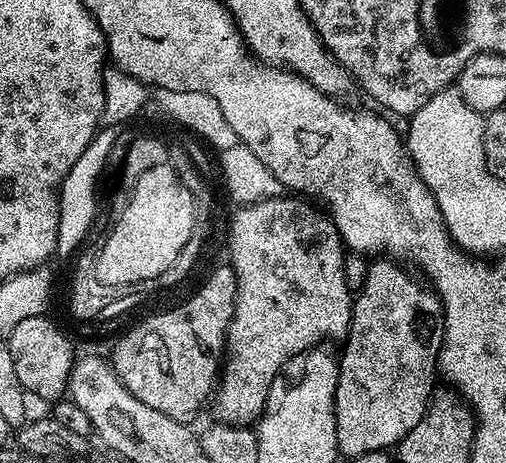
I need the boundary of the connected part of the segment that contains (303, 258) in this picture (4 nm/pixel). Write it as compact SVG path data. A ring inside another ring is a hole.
M277 197L275 199L263 199L257 203L249 203L241 206L240 211L232 219L232 228L228 231L228 251L232 254L230 266L232 272L236 275L236 304L232 320L228 326L226 336L226 362L222 367L222 374L218 379L218 386L214 392L214 407L216 403L216 419L221 423L231 423L233 425L248 425L261 418L265 410L264 402L268 399L268 390L272 387L272 382L276 379L276 374L291 361L292 358L303 356L317 345L327 344L327 339L337 339L343 341L348 338L348 326L352 320L352 300L353 292L348 290L346 277L344 276L344 257L346 248L338 229L332 223L331 218L323 210L317 209L311 202L305 201L300 197L288 197L284 199Z

